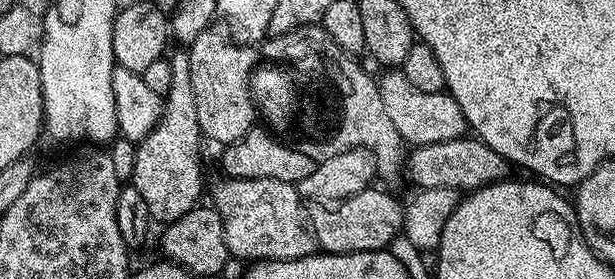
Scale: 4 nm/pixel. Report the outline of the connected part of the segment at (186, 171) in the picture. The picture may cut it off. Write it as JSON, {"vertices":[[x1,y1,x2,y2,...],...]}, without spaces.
{"vertices":[[182,50,169,57,172,66,172,86,161,105,161,116,153,129,134,149,134,174,132,186,140,190,140,198,148,205,151,221,169,226,184,214,188,214,201,200,202,196,202,160,198,155,202,152,204,137,196,118,196,94,192,94,192,74,190,73,190,53]]}

